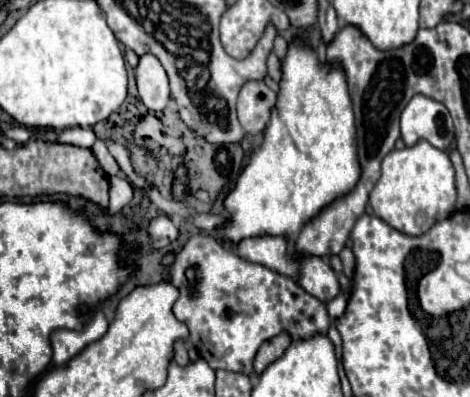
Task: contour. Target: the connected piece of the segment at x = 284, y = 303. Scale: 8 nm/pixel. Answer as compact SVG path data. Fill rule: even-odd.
M208 233L194 235L186 243L174 261L170 275L172 283L180 289L180 297L174 303L174 315L188 325L190 343L202 359L210 361L208 365L212 369L250 375L254 371L254 355L266 339L272 339L282 331L288 331L292 339L304 339L328 331L330 317L322 301L308 295L292 277L242 259ZM190 265L198 267L196 287L190 287L184 277L184 271Z

